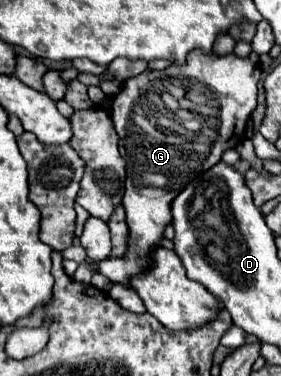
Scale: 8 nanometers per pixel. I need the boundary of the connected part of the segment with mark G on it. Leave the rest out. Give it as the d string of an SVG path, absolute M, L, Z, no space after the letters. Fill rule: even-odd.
M190 53L186 65L170 65L164 71L144 71L136 77L124 81L124 87L118 95L112 97L110 119L114 129L120 137L120 153L126 159L126 195L124 195L124 209L126 221L130 227L130 241L128 251L110 263L96 261L98 271L106 275L114 283L128 285L128 277L140 273L148 265L148 255L154 245L158 245L164 227L170 223L170 201L198 175L214 167L222 153L234 149L246 135L246 121L250 119L252 111L256 109L256 83L260 79L260 67L254 65L250 59L240 59L234 53L218 57L214 53ZM164 105L182 105L178 111L170 113Z

